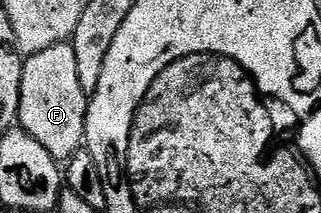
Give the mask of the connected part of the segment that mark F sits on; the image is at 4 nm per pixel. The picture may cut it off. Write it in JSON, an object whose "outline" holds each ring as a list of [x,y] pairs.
{"outline":[[[70,42],[49,45],[49,49],[41,49],[41,53],[24,58],[17,123],[29,133],[29,137],[41,141],[55,160],[72,159],[84,146],[88,102],[85,89],[81,89],[77,57]]]}

